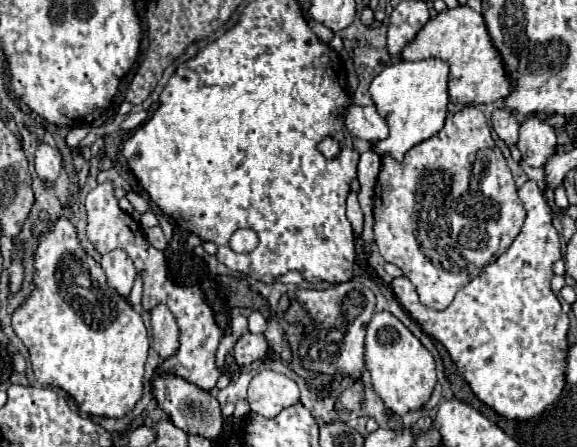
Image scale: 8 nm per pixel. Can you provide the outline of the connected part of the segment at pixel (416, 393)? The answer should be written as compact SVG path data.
M376 312L368 324L364 340L364 362L372 378L374 392L386 408L396 414L422 410L436 386L436 366L422 342L390 312Z

